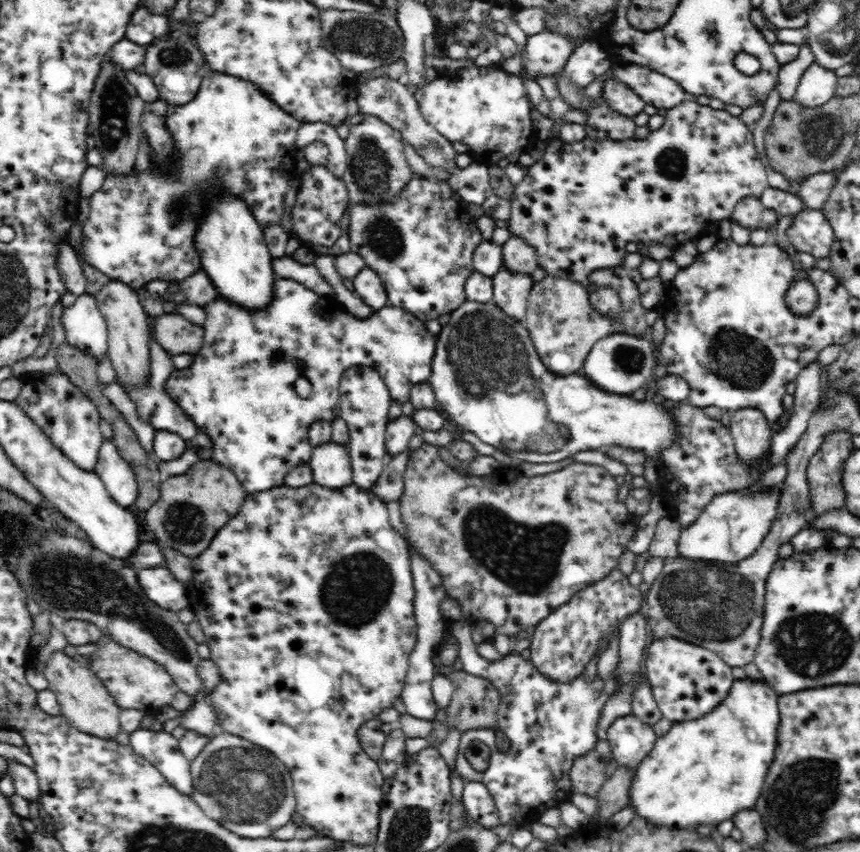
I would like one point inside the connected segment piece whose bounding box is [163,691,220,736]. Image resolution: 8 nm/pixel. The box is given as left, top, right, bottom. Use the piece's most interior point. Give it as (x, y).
(199, 717)

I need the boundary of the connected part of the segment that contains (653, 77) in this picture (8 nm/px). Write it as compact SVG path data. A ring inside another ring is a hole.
M613 65L612 73L644 102L656 108L674 108L689 97L678 82L648 67Z

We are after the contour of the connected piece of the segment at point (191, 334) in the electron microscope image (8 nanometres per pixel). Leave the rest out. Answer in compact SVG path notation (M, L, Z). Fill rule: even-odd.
M161 314L153 322L153 334L156 343L168 355L194 355L202 348L204 330L196 328L182 316Z

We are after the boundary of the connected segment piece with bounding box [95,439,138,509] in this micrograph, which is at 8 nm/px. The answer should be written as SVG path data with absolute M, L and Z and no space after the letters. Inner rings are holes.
M105 439L96 460L95 474L110 496L128 509L138 496L138 484L131 466L120 456L112 439Z

